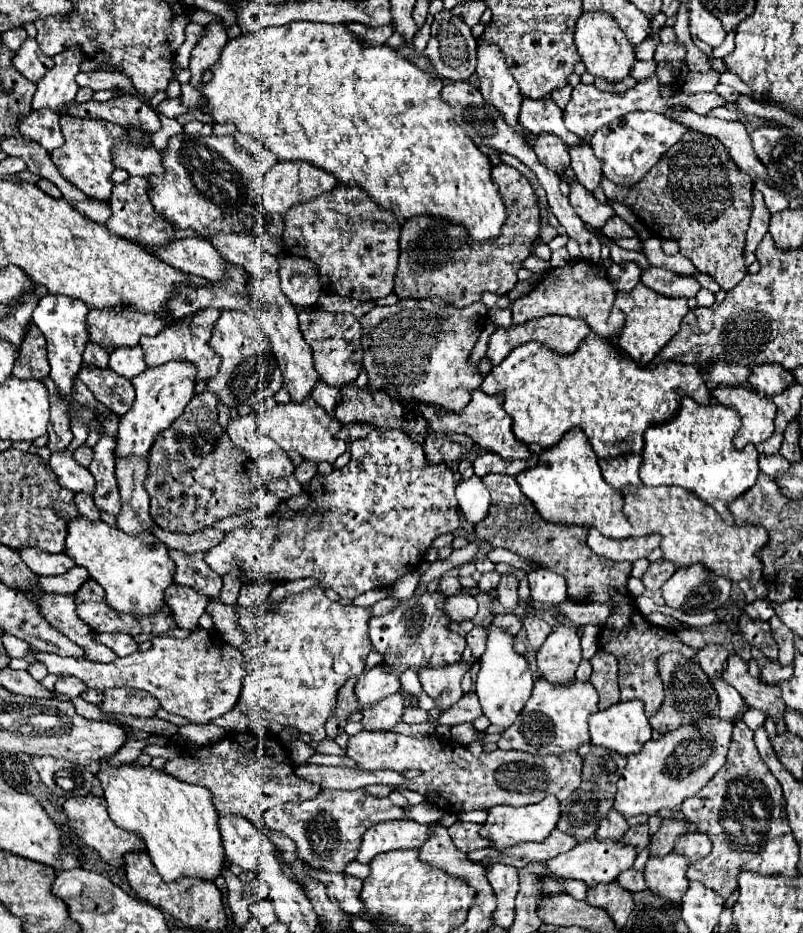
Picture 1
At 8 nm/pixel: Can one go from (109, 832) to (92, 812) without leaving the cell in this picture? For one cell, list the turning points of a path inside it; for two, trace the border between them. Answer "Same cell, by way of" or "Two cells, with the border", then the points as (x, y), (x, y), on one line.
Same cell, by way of (95, 826)

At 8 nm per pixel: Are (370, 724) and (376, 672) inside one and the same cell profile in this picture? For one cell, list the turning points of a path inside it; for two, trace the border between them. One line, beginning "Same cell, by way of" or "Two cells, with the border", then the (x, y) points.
Two cells, with the border (362, 712), (370, 709), (373, 705), (377, 705), (385, 697), (402, 691)

